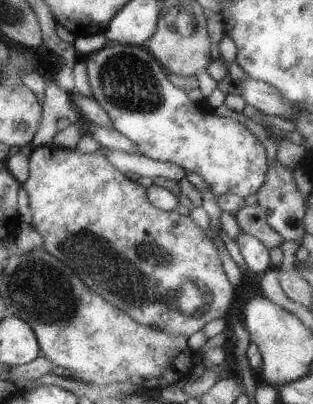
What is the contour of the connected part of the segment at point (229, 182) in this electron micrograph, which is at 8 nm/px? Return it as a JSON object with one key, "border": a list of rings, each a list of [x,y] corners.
{"border":[[[110,43],[82,60],[92,99],[107,113],[111,126],[135,145],[137,154],[151,160],[173,163],[185,172],[199,175],[215,196],[232,194],[245,199],[259,190],[268,169],[263,145],[242,123],[217,117],[211,109],[190,101],[185,92],[167,80],[167,72],[145,47]]]}

